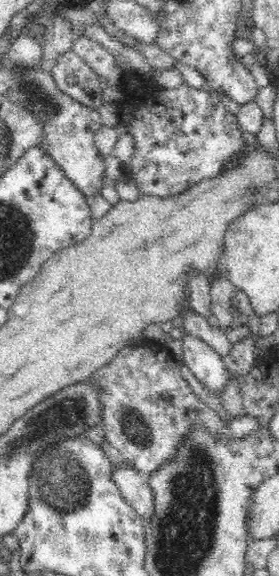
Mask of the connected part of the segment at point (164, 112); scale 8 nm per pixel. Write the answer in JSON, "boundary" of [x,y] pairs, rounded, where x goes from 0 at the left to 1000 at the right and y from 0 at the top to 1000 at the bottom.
{"boundary":[[[656,146],[634,155],[570,153],[556,174],[491,177],[498,191],[441,200],[441,215],[480,238],[484,264],[470,281],[452,288],[462,306],[477,311],[498,333],[602,342],[659,332],[674,323],[717,313],[778,306],[832,278],[878,264],[889,234],[871,233],[849,201],[835,200],[763,168],[742,153],[699,155]]]}

